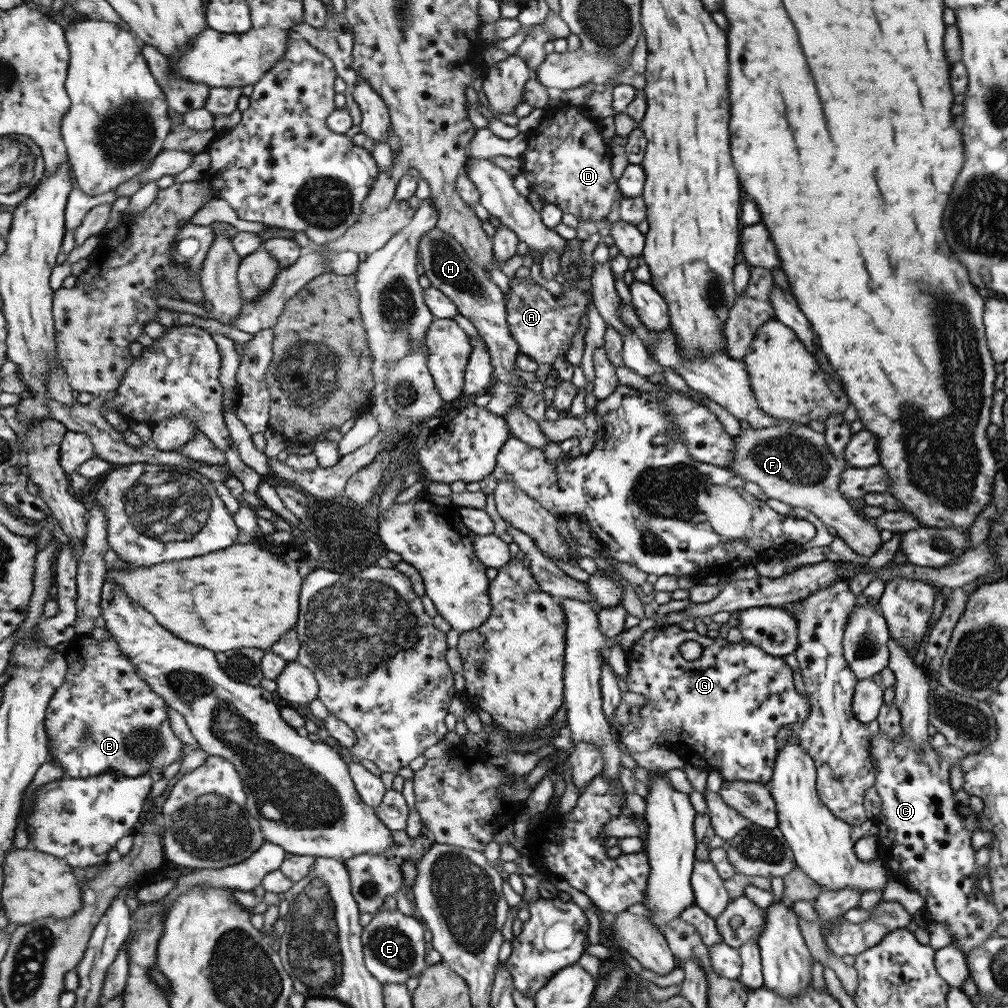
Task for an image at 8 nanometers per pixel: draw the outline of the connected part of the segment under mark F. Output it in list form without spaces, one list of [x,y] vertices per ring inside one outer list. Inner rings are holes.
[[[775,425],[758,429],[749,427],[746,430],[741,430],[739,435],[733,439],[732,461],[728,472],[733,473],[743,482],[755,482],[767,499],[779,500],[789,507],[803,508],[815,515],[833,535],[838,536],[855,554],[869,559],[879,550],[882,544],[879,531],[875,530],[875,526],[869,524],[867,520],[859,518],[851,510],[849,503],[841,498],[838,474],[842,468],[825,444],[823,433],[815,432],[807,425],[795,425],[794,427]]]

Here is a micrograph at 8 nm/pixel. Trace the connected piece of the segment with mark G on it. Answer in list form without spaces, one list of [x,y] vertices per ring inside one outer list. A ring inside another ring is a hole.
[[[679,626],[653,627],[641,634],[638,641],[627,651],[627,655],[630,668],[628,678],[625,680],[627,686],[631,692],[636,692],[646,698],[646,704],[640,707],[639,723],[627,736],[621,739],[624,749],[628,752],[643,752],[651,747],[661,746],[675,752],[687,766],[704,770],[706,773],[710,770],[720,770],[722,778],[728,781],[758,782],[766,785],[773,770],[775,756],[777,756],[778,748],[775,736],[778,730],[784,728],[789,723],[803,722],[809,714],[808,700],[795,691],[791,678],[792,670],[784,663],[783,658],[765,654],[764,650],[743,640],[738,643],[728,643],[719,636],[710,639],[705,635],[697,634],[694,630],[689,630],[689,632],[682,630]],[[687,640],[695,640],[702,647],[701,655],[695,660],[683,659],[677,650],[679,644],[683,644]]]

